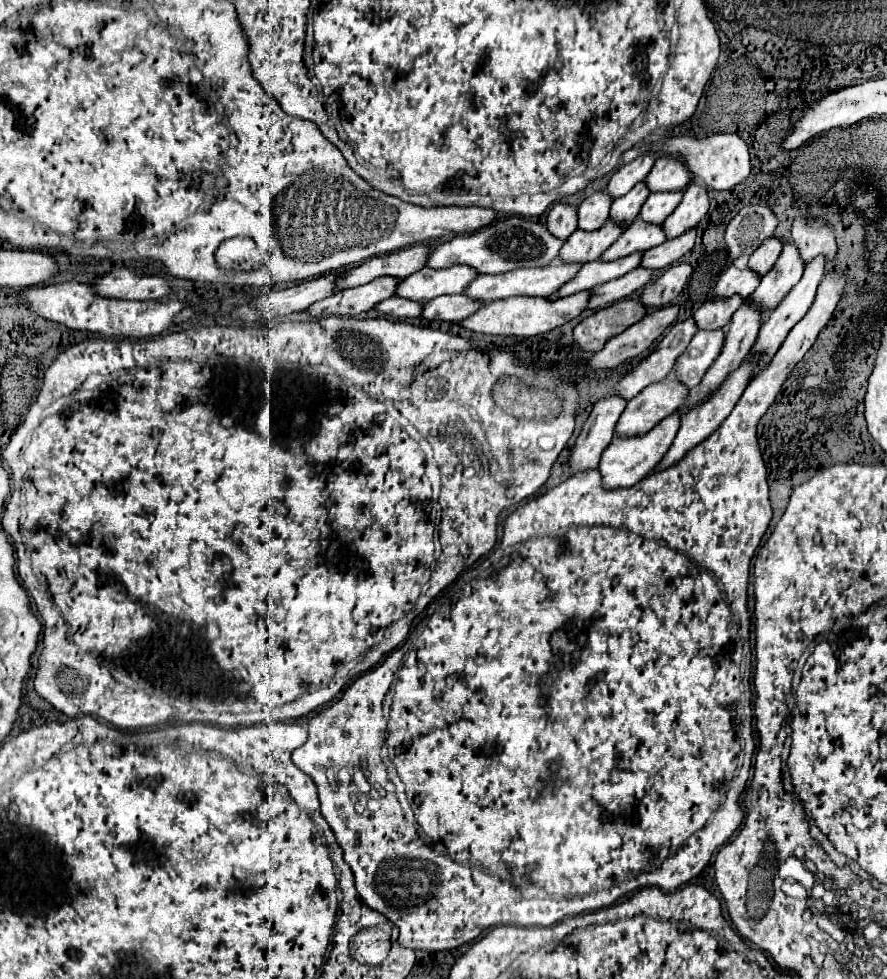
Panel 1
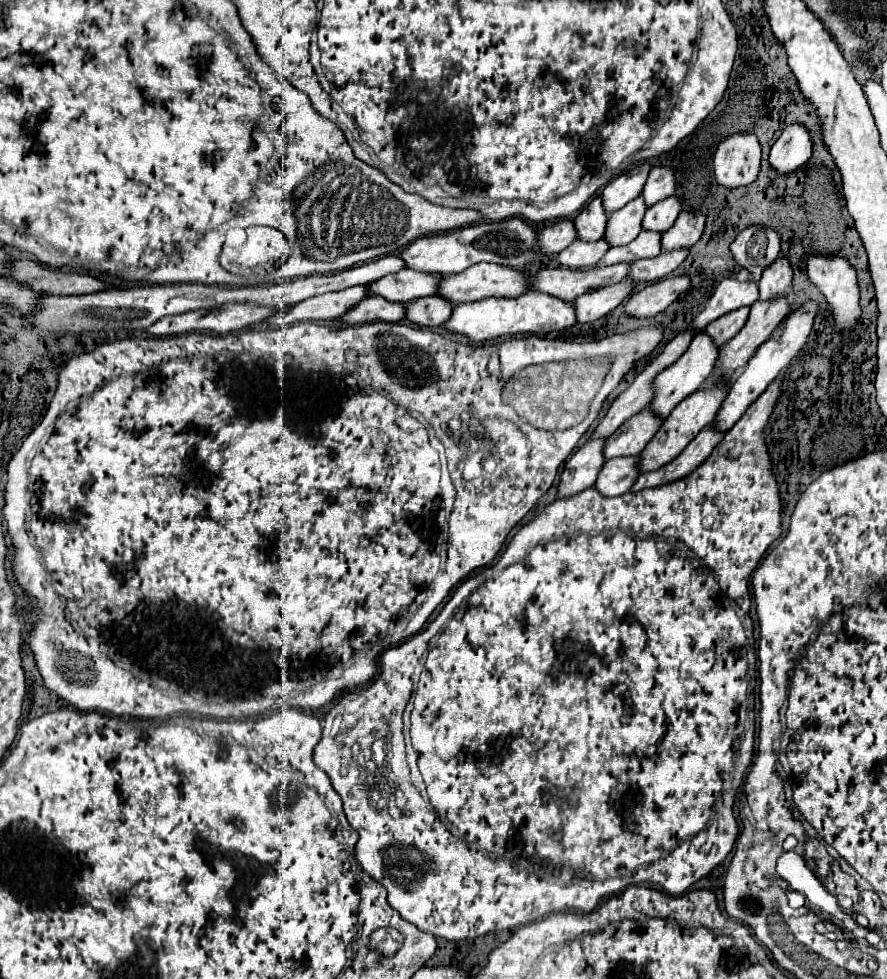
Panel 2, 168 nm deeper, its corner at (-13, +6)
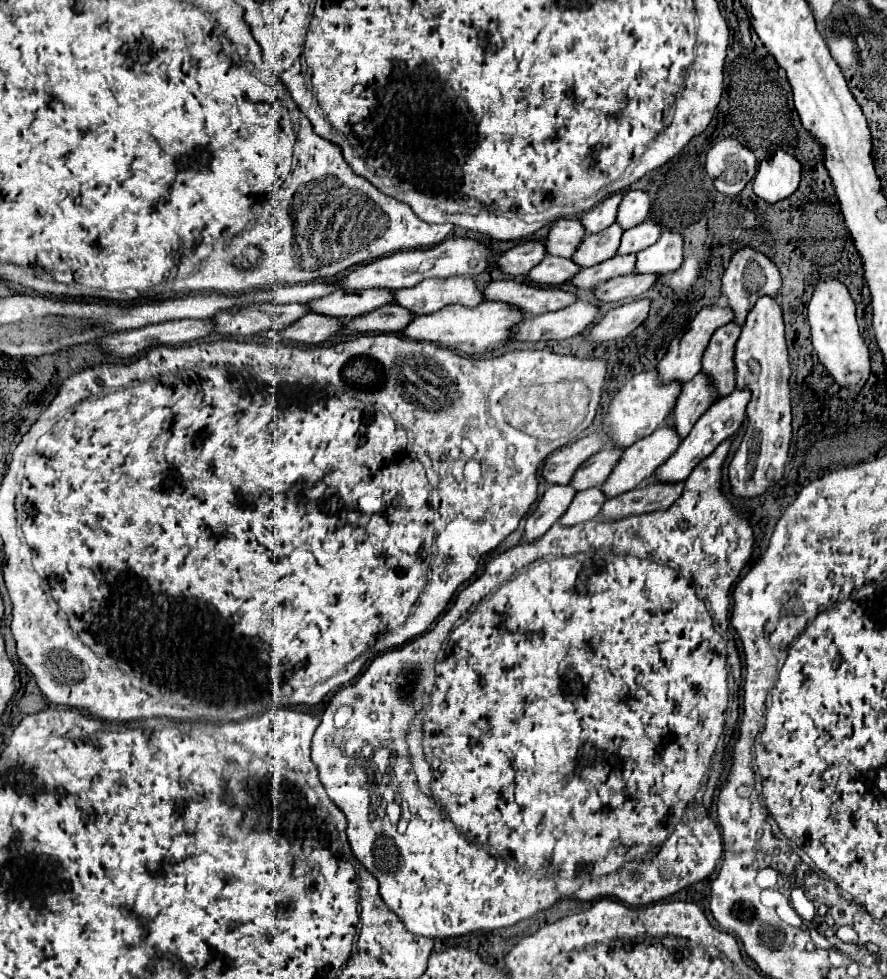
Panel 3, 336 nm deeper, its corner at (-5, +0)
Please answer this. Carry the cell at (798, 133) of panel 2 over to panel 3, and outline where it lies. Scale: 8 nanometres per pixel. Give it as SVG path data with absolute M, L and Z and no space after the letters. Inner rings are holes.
M778 150L770 160L760 164L754 178L754 194L760 200L776 204L796 192L800 184L800 162L790 158L788 152Z

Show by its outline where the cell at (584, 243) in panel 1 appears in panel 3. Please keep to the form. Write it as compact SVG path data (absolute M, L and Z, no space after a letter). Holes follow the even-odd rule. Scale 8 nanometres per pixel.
M546 256L538 266L528 272L528 280L538 286L558 286L570 280L580 268L570 262L570 258Z

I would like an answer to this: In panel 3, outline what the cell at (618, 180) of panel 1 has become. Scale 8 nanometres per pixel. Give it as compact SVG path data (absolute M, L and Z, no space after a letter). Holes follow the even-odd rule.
M622 192L612 194L610 198L602 200L598 206L594 206L592 210L588 210L580 216L580 224L584 226L584 230L588 234L598 234L598 232L602 232L614 224L616 204L620 204L620 196L622 196Z

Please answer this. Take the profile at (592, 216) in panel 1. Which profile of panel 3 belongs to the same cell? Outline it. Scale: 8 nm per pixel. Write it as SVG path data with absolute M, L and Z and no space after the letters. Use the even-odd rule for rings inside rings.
M556 220L544 240L546 254L570 258L572 252L576 252L582 238L584 228L580 228L578 220Z

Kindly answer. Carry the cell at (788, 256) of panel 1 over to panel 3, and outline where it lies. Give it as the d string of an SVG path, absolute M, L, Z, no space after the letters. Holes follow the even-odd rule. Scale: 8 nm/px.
M700 372L696 380L682 384L680 396L666 424L674 428L680 438L686 438L696 420L710 408L712 402L712 388L708 388L708 380L704 380L704 374Z

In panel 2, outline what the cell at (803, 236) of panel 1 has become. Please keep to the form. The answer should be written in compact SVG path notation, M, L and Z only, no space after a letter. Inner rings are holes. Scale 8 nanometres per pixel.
M810 254L808 278L826 296L828 306L840 324L840 330L852 328L860 316L858 284L854 266L838 254Z

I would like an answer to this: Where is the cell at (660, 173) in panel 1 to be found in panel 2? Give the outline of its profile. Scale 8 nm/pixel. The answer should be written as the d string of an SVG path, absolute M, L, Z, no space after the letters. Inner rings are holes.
M654 166L650 170L648 182L642 190L642 196L646 200L646 206L652 206L654 202L660 202L662 198L668 198L676 192L676 176L674 170L668 166Z

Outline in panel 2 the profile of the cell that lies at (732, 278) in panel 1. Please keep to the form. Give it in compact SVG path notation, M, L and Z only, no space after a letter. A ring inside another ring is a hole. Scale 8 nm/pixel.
M724 278L720 286L716 288L714 296L706 304L706 308L694 318L690 326L704 330L708 322L714 318L720 318L740 306L750 306L752 302L758 300L758 284L754 280L736 280L736 278Z

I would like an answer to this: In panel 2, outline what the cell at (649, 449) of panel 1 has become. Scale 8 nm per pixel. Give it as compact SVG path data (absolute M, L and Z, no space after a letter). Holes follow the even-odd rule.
M626 456L626 458L608 460L604 464L602 472L598 474L598 480L594 486L604 496L620 496L620 494L628 492L634 486L636 478L640 476L638 462L640 462L640 456Z

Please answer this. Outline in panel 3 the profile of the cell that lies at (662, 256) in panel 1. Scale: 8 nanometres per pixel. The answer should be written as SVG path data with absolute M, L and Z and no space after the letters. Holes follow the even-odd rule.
M628 274L606 280L604 284L596 286L594 296L598 302L620 302L620 300L634 300L640 298L656 280L658 276L652 274Z

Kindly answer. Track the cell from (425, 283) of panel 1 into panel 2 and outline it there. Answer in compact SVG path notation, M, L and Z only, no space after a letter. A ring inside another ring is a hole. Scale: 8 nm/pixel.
M400 270L396 274L388 274L380 278L380 282L368 284L372 296L390 298L392 302L412 302L424 296L434 296L438 292L442 274L424 274L418 270Z

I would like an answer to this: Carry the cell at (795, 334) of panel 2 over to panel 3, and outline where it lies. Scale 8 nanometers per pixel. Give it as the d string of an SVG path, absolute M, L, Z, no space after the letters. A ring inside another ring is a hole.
M734 390L732 396L726 396L724 400L714 402L714 404L700 416L700 420L694 424L694 428L690 430L690 434L680 442L678 450L656 470L656 474L654 474L656 482L660 482L660 484L684 482L700 460L704 460L706 456L710 456L710 454L716 450L718 444L722 444L724 440L728 440L728 438L740 428L740 424L742 424L742 420L744 420L744 410L746 410L748 400L750 400L750 392L748 392L748 390Z

